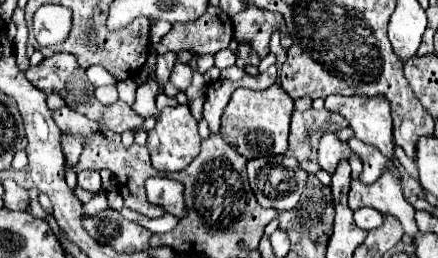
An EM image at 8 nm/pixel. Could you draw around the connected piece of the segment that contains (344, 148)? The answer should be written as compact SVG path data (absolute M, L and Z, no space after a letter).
M328 132L320 138L320 144L318 144L318 164L324 172L328 174L334 174L334 168L338 166L338 160L342 156L346 156L346 160L350 158L350 146L346 142L340 142L336 134Z

